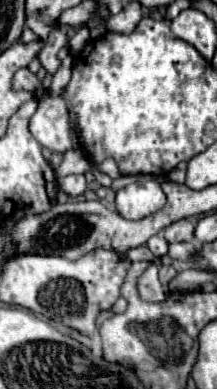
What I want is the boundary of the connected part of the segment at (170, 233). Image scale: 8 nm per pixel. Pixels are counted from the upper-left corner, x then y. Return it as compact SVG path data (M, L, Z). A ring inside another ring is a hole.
M184 218L184 220L170 224L164 230L164 238L168 242L190 242L190 240L194 240L194 222Z

